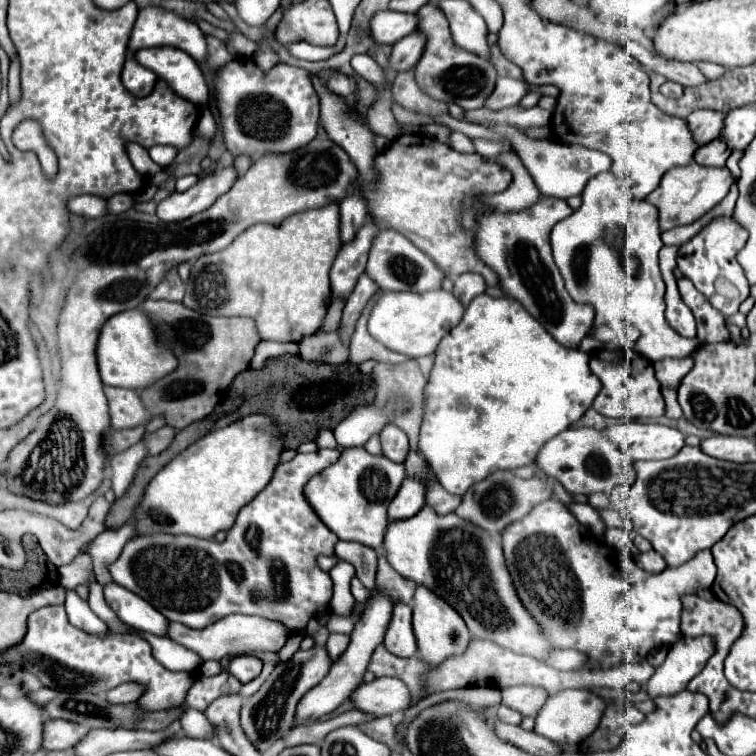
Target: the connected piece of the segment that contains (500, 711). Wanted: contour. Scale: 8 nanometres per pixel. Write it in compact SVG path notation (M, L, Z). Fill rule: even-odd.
M499 705L499 707L497 707L497 717L501 717L501 721L511 723L511 725L519 725L521 719L523 719L517 711L513 711L513 709L505 707L505 705Z

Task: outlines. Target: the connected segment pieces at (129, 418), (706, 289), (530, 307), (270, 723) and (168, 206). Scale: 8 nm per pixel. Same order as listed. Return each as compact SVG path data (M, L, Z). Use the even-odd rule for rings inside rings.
M105 387L105 395L109 401L109 415L113 429L135 429L139 425L147 425L153 417L143 407L139 393L129 389Z
M719 217L711 225L707 225L699 235L695 235L691 241L681 245L677 267L681 273L693 281L693 285L709 299L709 303L725 317L729 319L739 311L739 305L749 297L749 283L745 281L745 275L741 273L741 265L737 265L737 249L745 245L745 231L731 219L731 217ZM717 279L725 279L737 289L737 295L719 295L717 291Z
M543 197L533 207L519 213L489 213L479 219L479 229L475 233L477 255L485 261L501 279L501 287L517 299L543 327L565 347L577 349L579 341L593 327L593 307L577 305L565 293L561 273L553 263L549 249L549 233L557 221L569 217L573 209L565 199Z
M315 645L309 651L297 651L291 661L279 663L275 667L275 671L269 675L269 679L261 685L261 689L255 695L245 699L245 703L241 707L241 727L247 735L247 739L259 751L265 751L269 745L283 739L287 735L287 731L291 731L295 727L297 703L309 689L313 689L327 675L331 663L333 661L329 659L325 647Z
M235 165L217 169L215 173L199 179L189 191L173 193L157 205L157 217L161 221L183 221L201 211L205 211L217 197L221 197L229 187L233 187L237 179Z

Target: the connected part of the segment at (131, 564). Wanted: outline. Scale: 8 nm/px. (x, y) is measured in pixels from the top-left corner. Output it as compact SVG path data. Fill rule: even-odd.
M319 449L315 453L297 453L291 461L279 463L271 483L239 511L235 525L227 531L227 539L223 543L211 539L197 539L191 535L169 535L169 533L153 533L153 535L137 535L123 547L123 553L117 561L109 563L109 575L115 583L127 587L129 591L137 593L139 597L145 595L147 587L159 583L157 587L165 587L165 605L179 605L179 609L167 609L161 601L145 599L153 607L157 607L169 621L183 623L191 629L205 629L207 625L233 615L259 615L270 620L279 621L291 631L297 633L307 627L311 617L317 613L329 611L329 601L333 595L333 581L329 573L321 571L317 565L319 555L334 555L337 535L321 523L313 507L307 503L303 495L303 487L307 481L327 469L329 465L337 463L341 451L337 449Z

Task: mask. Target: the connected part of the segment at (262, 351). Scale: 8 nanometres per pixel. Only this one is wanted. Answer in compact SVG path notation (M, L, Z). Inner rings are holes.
M261 341L255 349L253 361L251 361L251 369L259 369L263 367L263 363L271 357L281 357L285 353L299 353L299 345L297 343L277 343L277 341Z

